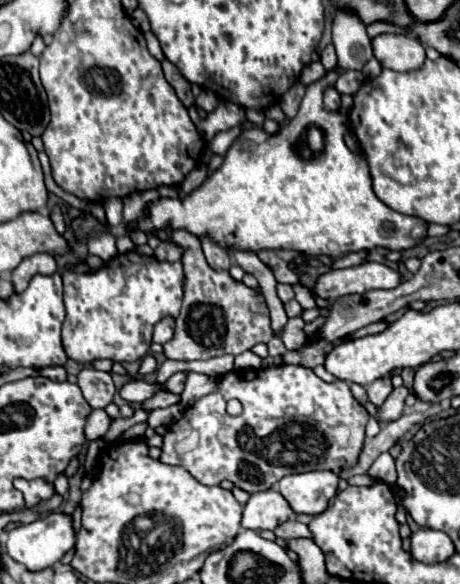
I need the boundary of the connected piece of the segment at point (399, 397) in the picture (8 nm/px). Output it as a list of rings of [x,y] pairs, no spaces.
[[[405,386],[395,388],[389,398],[385,400],[385,404],[381,404],[381,408],[377,408],[377,420],[379,422],[393,422],[399,420],[403,414],[403,406],[405,406],[405,398],[407,398],[409,390]]]

